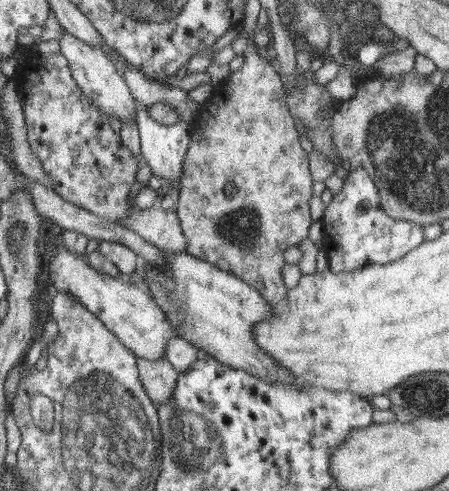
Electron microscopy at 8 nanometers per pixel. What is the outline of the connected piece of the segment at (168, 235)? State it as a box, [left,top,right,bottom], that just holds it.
[115,205,187,253]

